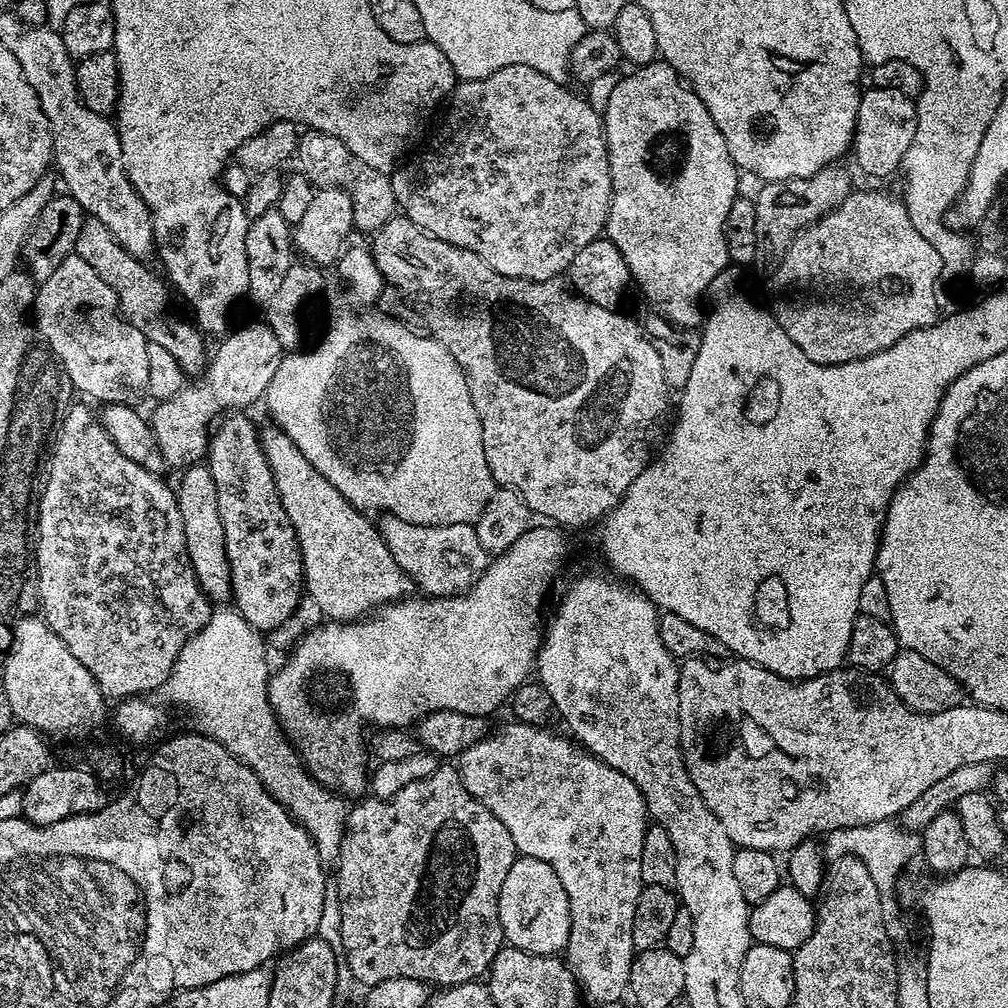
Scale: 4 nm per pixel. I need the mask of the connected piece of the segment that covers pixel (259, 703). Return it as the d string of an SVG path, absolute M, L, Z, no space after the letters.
M237 610L213 611L206 626L192 635L178 654L162 695L192 715L197 733L219 742L260 779L264 789L312 835L321 862L332 870L340 862L350 804L308 771L284 735L268 700L270 667L263 638L262 632Z

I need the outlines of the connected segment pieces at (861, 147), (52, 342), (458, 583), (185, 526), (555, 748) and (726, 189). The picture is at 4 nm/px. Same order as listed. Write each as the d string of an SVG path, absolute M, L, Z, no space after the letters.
M868 86L861 91L856 115L856 132L852 135L851 155L856 155L856 164L868 176L888 176L899 169L904 155L910 150L916 133L916 100L898 90Z
M75 254L67 256L36 289L36 302L34 305L34 327L40 333L45 344L52 349L52 355L56 357L63 375L80 392L89 396L87 399L100 400L101 405L110 403L132 404L136 402L147 389L147 359L146 346L148 340L130 322L120 314L116 302L114 290L94 274L94 270L87 262Z
M381 515L378 527L381 538L398 566L408 575L413 585L425 588L431 596L463 594L489 566L490 554L478 542L475 527L470 524L415 524L397 516Z
M207 463L189 464L183 469L180 485L174 491L178 502L178 514L182 514L182 534L186 534L186 554L194 566L194 574L200 583L200 589L209 601L231 601L232 574L226 552L226 530L222 530L222 514L218 514L218 490L210 474Z
M511 722L505 728L493 731L491 734L478 741L474 746L470 746L466 751L461 752L458 757L458 771L464 780L468 792L476 800L481 800L495 816L510 830L510 834L516 843L517 853L525 856L533 856L542 862L549 864L554 871L562 878L562 886L570 898L570 908L572 910L572 933L568 939L566 949L566 960L575 970L576 974L583 980L583 983L592 987L592 992L596 996L601 996L604 1000L620 1000L630 988L632 978L632 962L637 955L638 949L634 942L634 924L636 922L636 907L646 886L644 874L644 839L650 827L650 817L648 807L644 805L644 795L638 790L638 786L630 778L626 778L620 772L603 770L601 761L597 760L591 752L585 750L579 743L573 742L567 735L555 736L548 728L535 728L533 724L521 724Z
M653 62L637 67L629 76L625 75L618 82L618 86L614 86L614 94L610 94L606 102L602 119L606 150L610 158L610 182L612 183L606 238L614 242L618 250L622 250L622 258L626 258L626 266L630 266L630 274L635 287L637 289L640 287L641 294L652 303L649 305L677 328L695 329L702 320L702 308L700 312L699 306L696 305L700 300L700 295L703 292L705 295L711 289L714 278L718 278L718 274L722 274L722 270L730 264L724 231L726 230L726 214L730 214L730 206L734 206L734 202L738 199L738 192L736 192L738 169L736 163L730 158L730 150L726 150L726 138L722 138L722 130L714 126L714 118L710 118L710 110L706 110L706 106L696 97L691 87L670 65L663 62Z

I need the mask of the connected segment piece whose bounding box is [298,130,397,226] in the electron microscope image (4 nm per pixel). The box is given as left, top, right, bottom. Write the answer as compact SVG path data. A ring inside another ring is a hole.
M308 130L298 140L298 161L302 175L316 188L343 188L352 195L354 206L354 225L372 224L379 226L391 220L397 211L391 179L383 172L373 172L370 166L362 162L338 138L325 132ZM305 135L305 136L304 136Z

